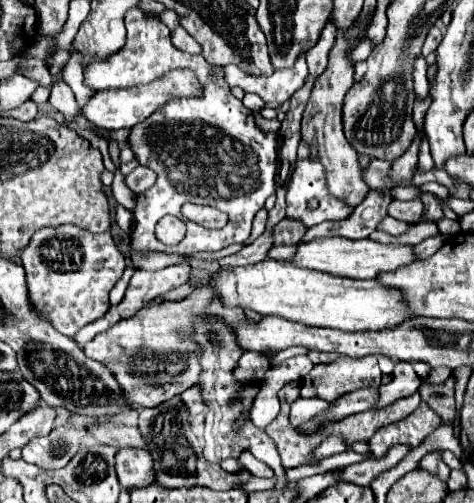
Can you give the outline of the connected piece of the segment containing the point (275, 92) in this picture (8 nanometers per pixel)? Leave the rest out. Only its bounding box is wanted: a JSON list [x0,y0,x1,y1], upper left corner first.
[225,55,307,103]

